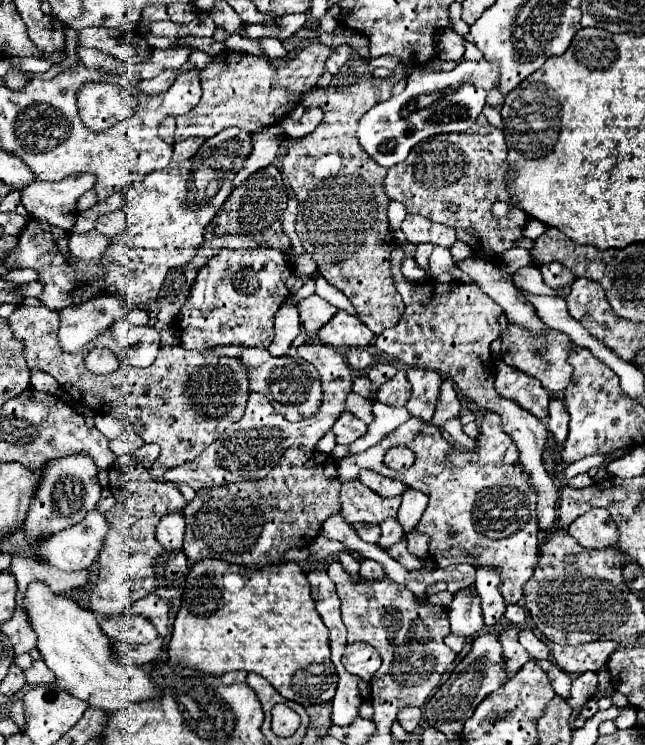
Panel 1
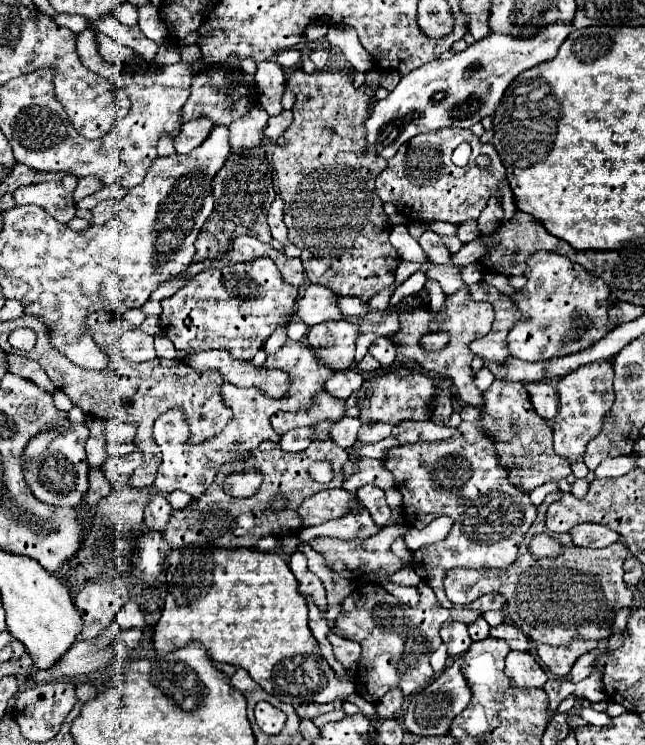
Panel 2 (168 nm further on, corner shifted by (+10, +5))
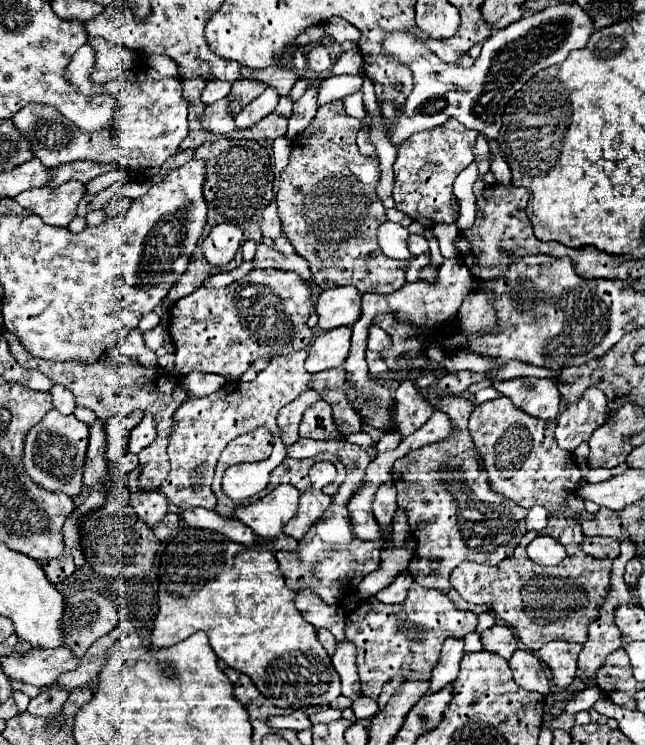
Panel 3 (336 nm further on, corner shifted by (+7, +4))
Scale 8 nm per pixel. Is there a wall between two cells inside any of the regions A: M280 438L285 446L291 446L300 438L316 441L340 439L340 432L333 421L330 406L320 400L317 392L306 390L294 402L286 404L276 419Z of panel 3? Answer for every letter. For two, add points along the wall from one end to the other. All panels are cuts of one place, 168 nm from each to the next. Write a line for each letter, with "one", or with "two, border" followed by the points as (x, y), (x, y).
A: two, border (319, 400), (311, 403), (303, 411), (297, 431), (300, 437)

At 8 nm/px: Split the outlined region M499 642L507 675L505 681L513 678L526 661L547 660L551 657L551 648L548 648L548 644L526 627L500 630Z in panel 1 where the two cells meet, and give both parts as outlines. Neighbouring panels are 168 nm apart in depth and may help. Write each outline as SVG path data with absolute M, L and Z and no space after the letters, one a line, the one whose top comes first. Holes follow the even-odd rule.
M510 627L499 632L499 642L507 675L505 681L513 678L518 669L531 659L530 654L526 652L518 640L519 632L519 627Z
M526 627L520 628L518 640L534 661L547 660L551 657L551 648L548 648L548 644L543 642L532 630Z

